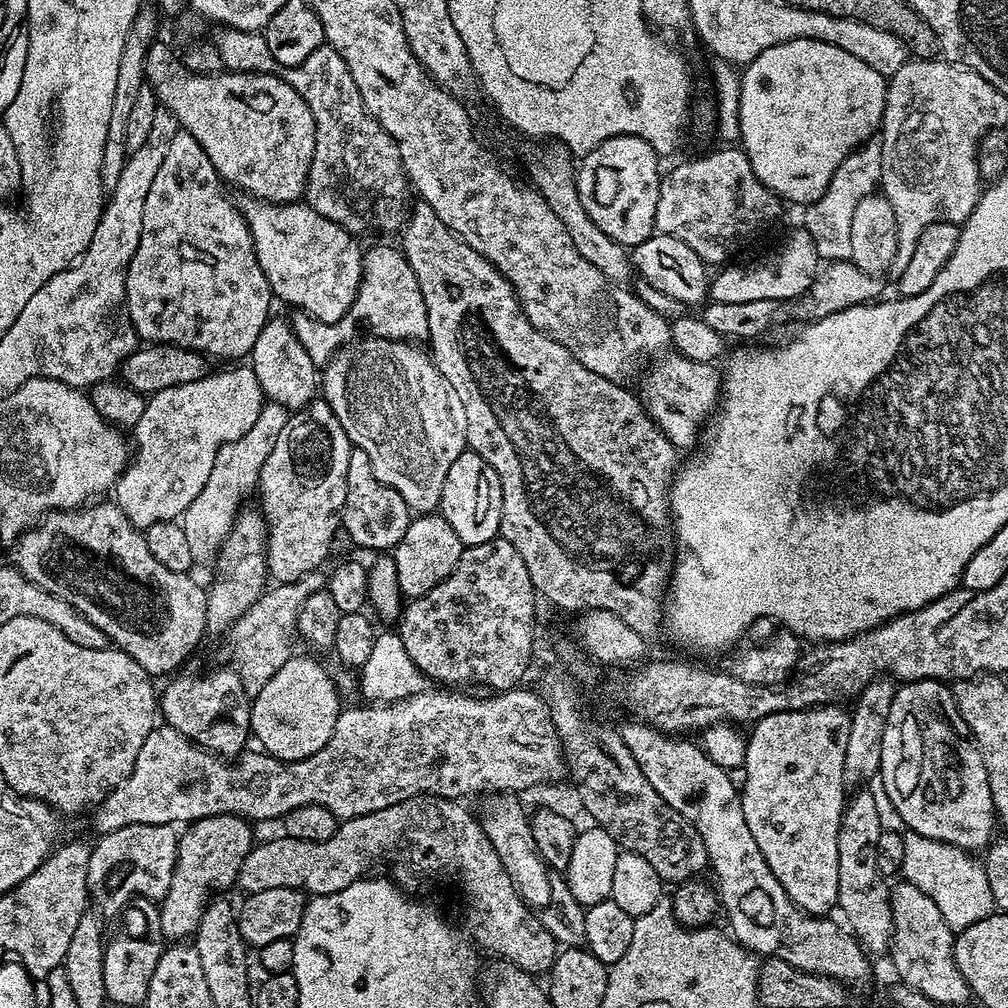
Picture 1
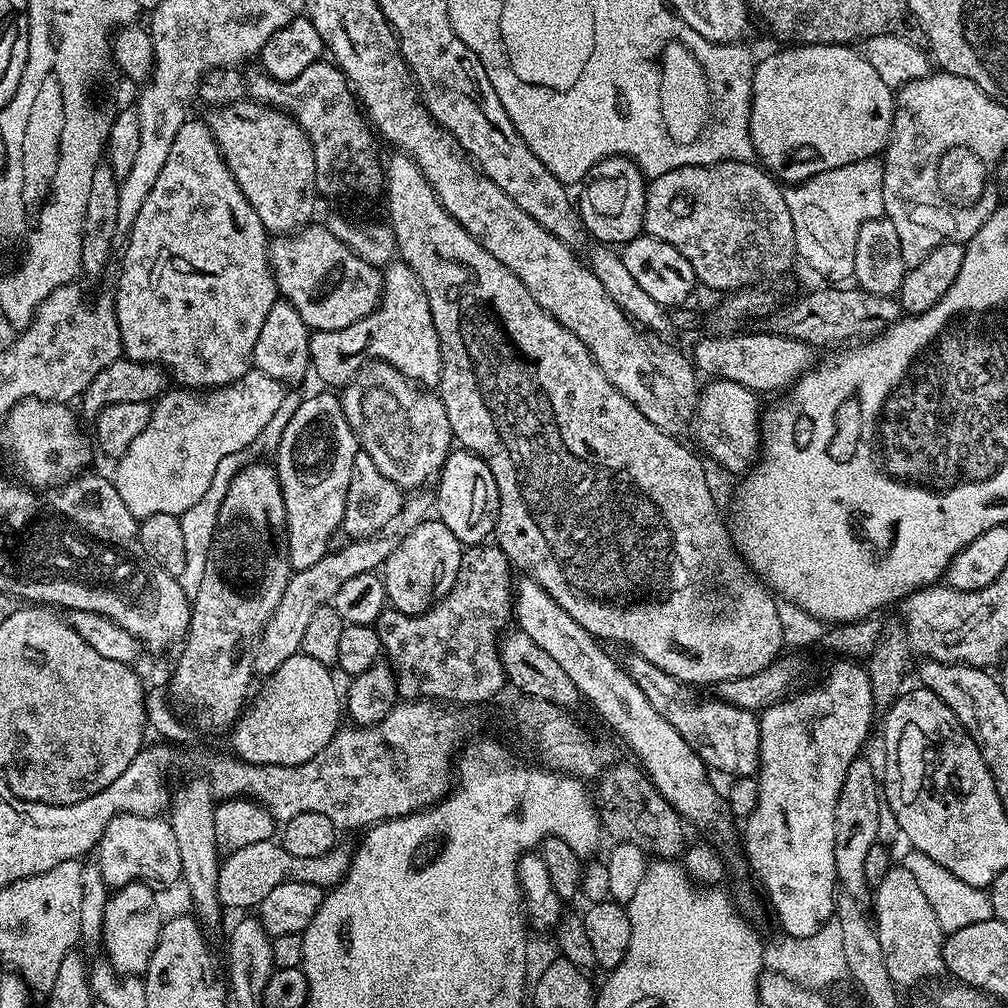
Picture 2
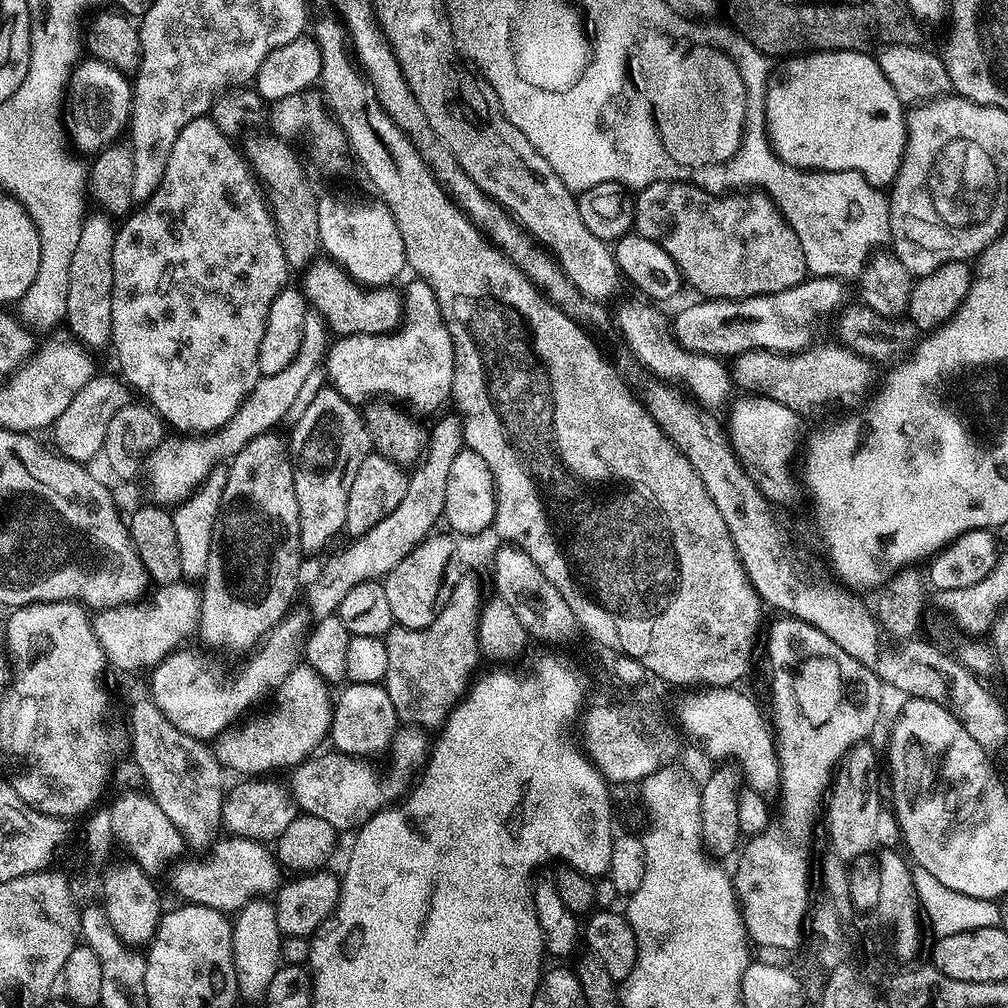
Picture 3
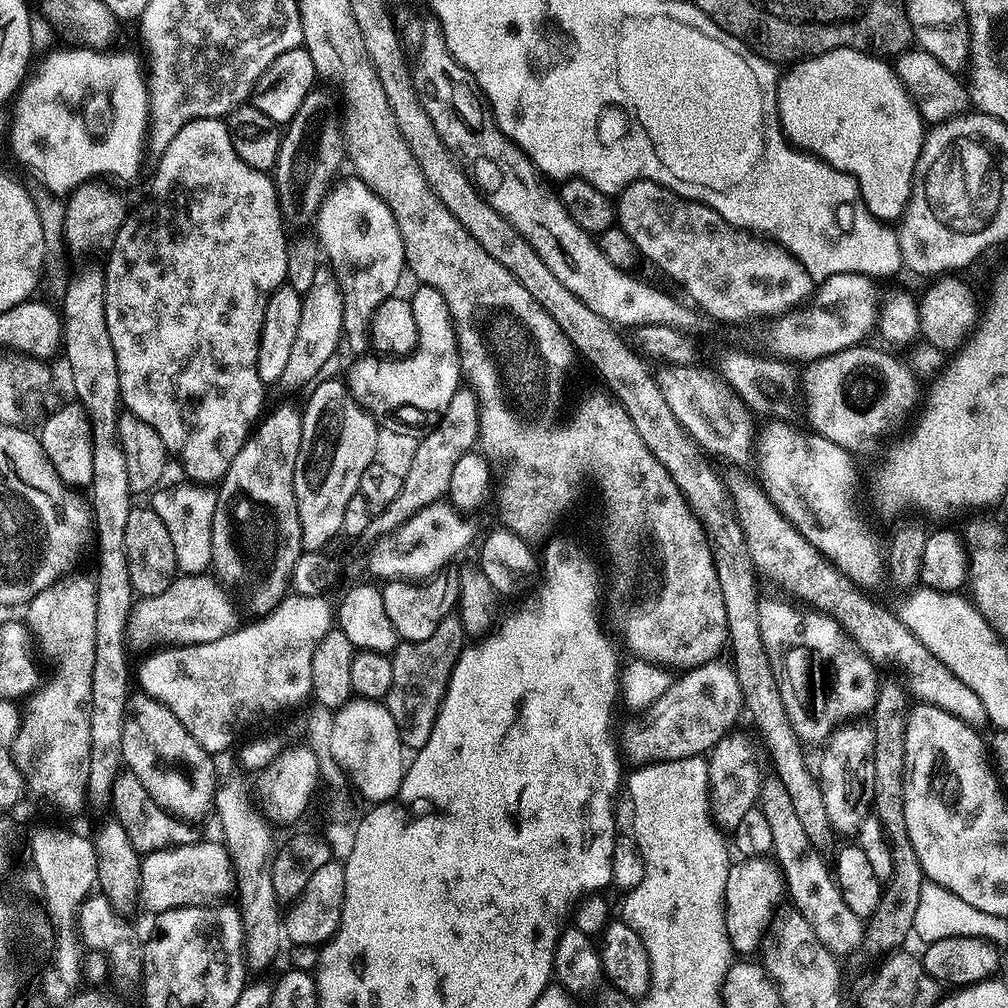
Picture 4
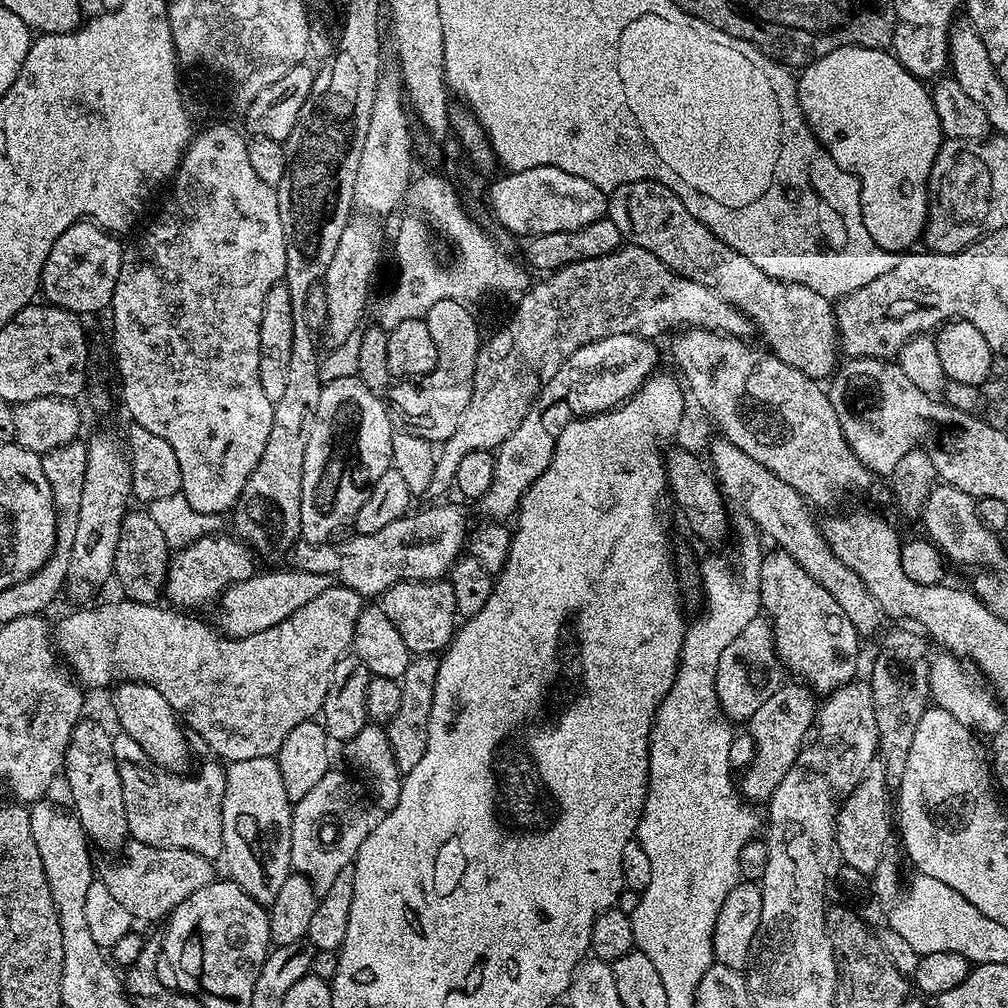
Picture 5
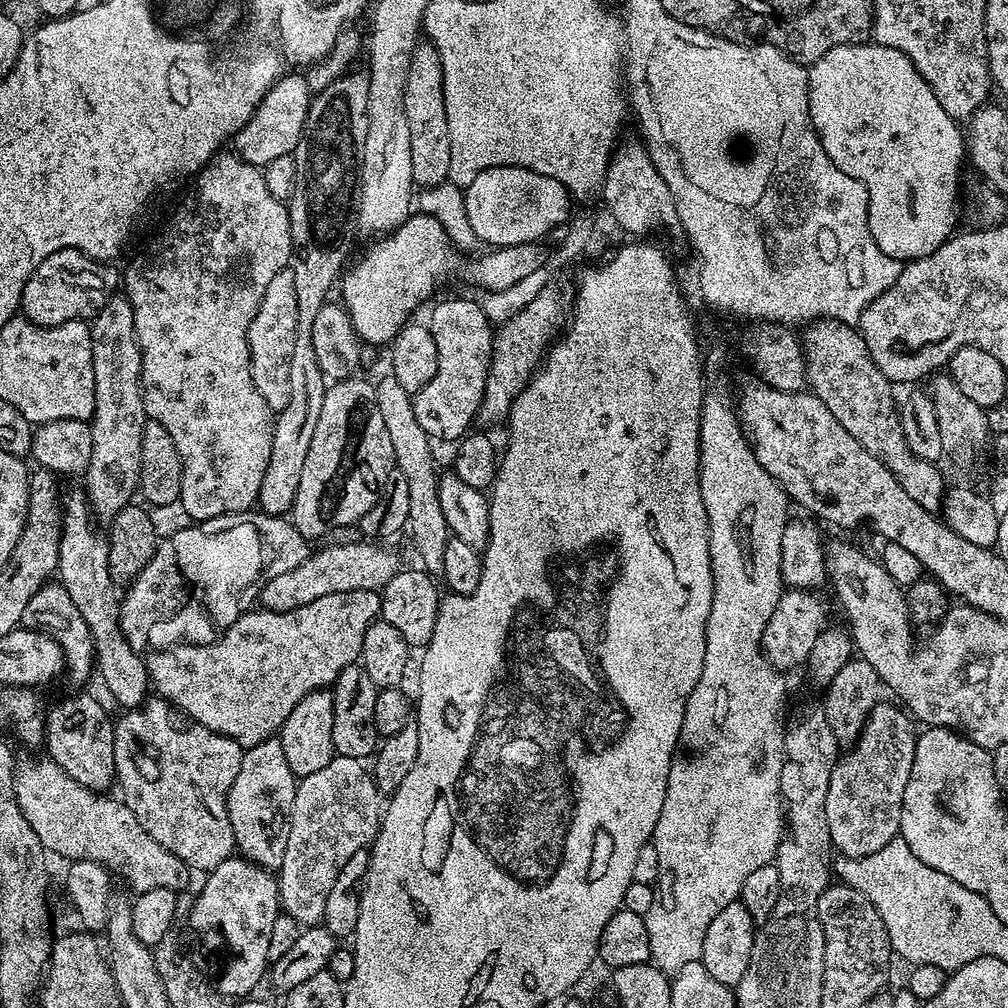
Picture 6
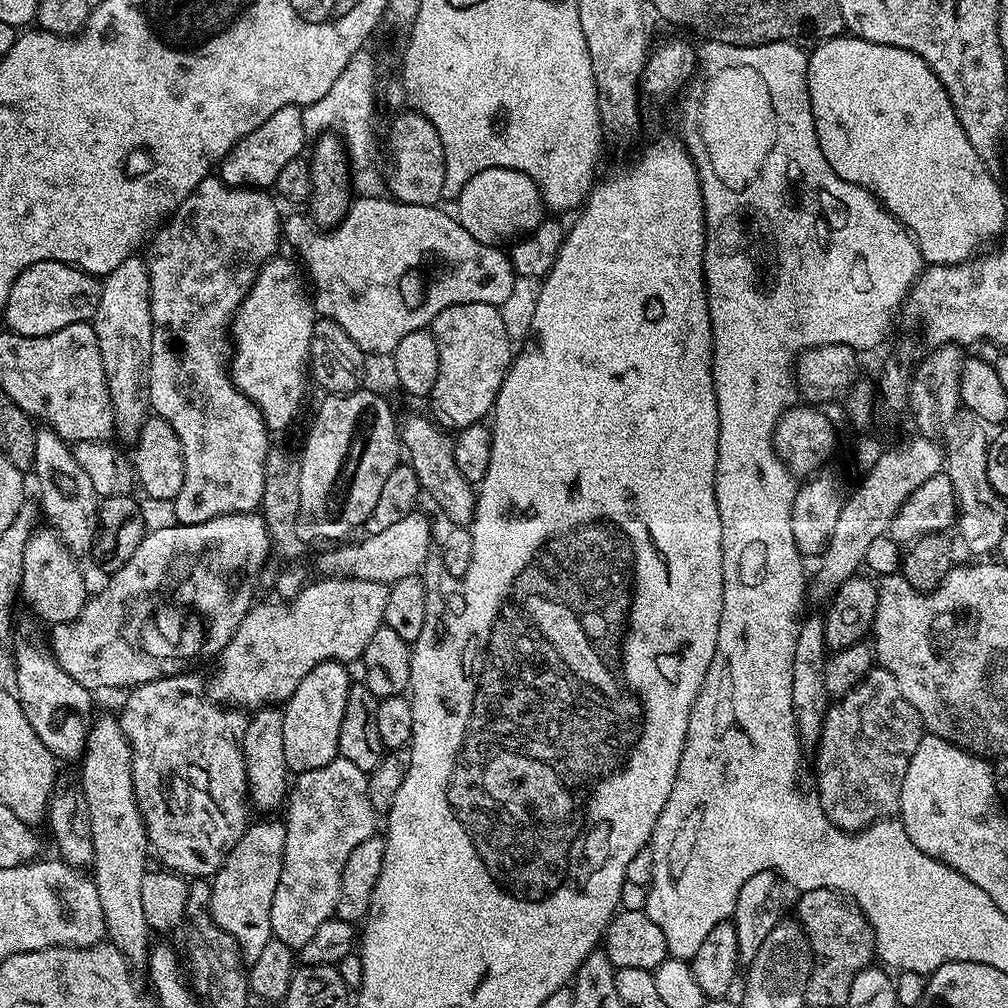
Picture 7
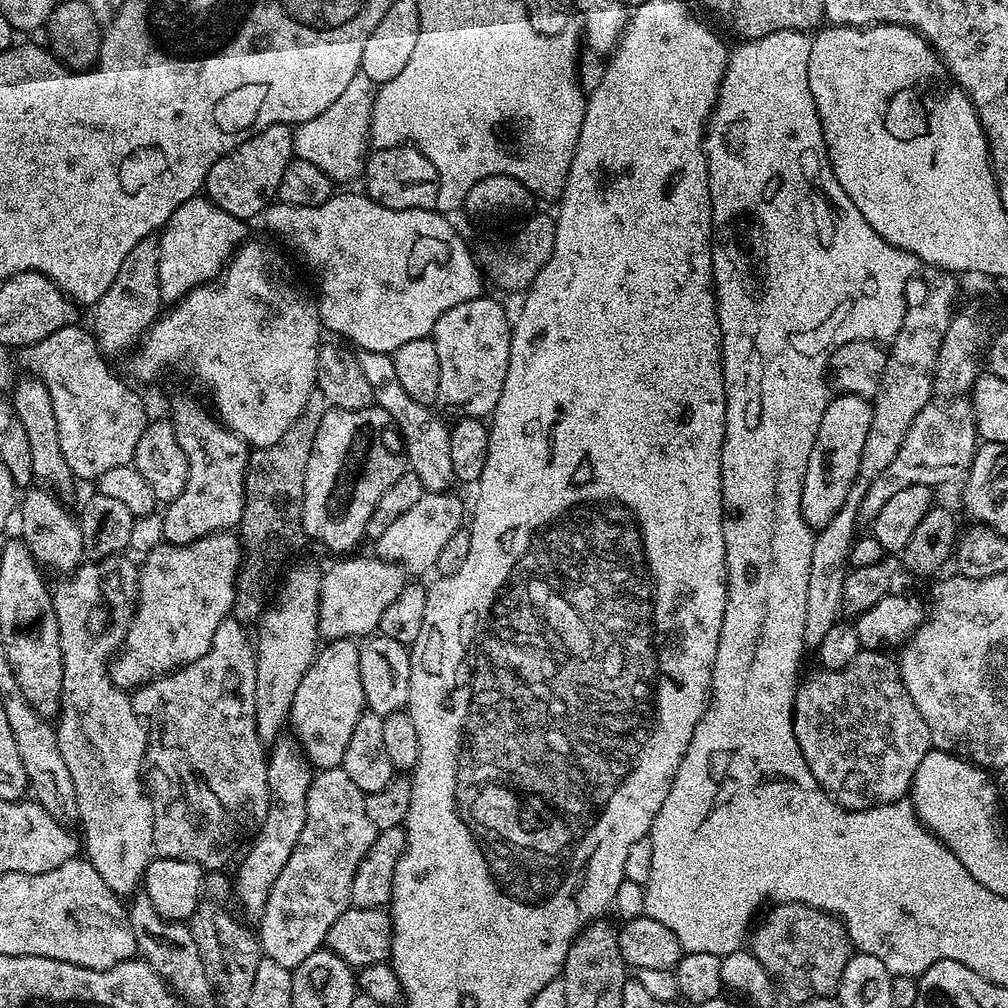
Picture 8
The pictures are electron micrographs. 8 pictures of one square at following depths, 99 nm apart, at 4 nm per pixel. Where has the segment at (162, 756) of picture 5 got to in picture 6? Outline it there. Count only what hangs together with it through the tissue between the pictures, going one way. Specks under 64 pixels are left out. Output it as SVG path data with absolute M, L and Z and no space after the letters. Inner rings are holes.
M76 490L63 497L62 523L60 526L60 557L58 580L74 601L74 606L86 618L92 635L94 664L98 676L104 679L108 692L121 704L121 709L140 707L150 696L150 681L145 657L127 642L120 629L120 605L116 591L118 585L108 569L108 541L95 528L94 517L83 491Z

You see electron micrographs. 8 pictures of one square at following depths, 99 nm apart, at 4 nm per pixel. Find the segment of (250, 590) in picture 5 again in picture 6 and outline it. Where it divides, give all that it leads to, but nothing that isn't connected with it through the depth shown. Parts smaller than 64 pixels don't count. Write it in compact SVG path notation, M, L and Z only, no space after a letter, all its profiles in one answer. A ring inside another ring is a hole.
M360 542L364 544L332 544L321 552L313 551L300 566L270 578L268 584L259 591L259 603L269 612L285 612L298 606L306 606L306 602L314 602L314 598L326 598L326 594L335 592L353 592L354 590L370 590L375 592L386 586L394 574L401 571L402 563L385 545L380 542Z

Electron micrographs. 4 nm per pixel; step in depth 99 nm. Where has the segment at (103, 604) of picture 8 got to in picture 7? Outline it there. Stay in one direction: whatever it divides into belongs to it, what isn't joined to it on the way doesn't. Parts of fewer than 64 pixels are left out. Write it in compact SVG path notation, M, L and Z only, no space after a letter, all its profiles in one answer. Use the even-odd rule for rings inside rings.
M115 715L100 716L93 719L92 727L88 729L88 742L84 745L84 754L80 768L80 788L84 791L82 804L86 809L90 826L93 828L93 858L90 865L90 875L96 882L98 898L102 902L102 914L107 939L128 959L133 966L143 965L148 958L150 947L150 929L145 911L142 910L142 882L146 873L144 859L150 856L148 832L144 829L144 819L134 794L132 781L132 745L119 719Z

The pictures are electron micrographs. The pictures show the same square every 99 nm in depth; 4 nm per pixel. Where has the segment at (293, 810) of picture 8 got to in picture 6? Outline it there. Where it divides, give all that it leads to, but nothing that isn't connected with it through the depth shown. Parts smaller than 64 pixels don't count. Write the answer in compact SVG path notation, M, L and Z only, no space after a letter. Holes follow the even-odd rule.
M233 854L220 863L219 866L212 869L211 872L207 873L203 877L204 885L201 886L200 892L195 893L195 900L193 902L193 908L190 910L188 916L186 917L186 923L188 923L188 928L192 931L192 944L201 952L204 956L213 956L214 959L220 960L220 981L218 981L218 987L220 993L223 996L229 998L248 998L253 995L252 992L260 984L260 979L265 979L266 973L270 968L270 961L268 959L268 951L270 950L270 930L274 926L274 918L278 918L282 914L282 909L280 907L280 885L278 883L277 877L273 875L271 871L267 868L262 868L257 864L253 864L251 861L241 858L239 855Z

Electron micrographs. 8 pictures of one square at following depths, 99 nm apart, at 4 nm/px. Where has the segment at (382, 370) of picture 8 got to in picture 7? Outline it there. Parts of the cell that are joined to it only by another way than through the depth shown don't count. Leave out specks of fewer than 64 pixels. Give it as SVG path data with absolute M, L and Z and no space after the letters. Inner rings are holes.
M408 416L405 420L403 417L399 433L406 449L407 463L412 465L414 474L418 474L421 489L427 495L429 492L433 502L444 511L443 519L449 520L453 526L471 525L476 512L477 489L462 474L462 470L458 470L458 462L454 462L453 437L435 420L424 416Z

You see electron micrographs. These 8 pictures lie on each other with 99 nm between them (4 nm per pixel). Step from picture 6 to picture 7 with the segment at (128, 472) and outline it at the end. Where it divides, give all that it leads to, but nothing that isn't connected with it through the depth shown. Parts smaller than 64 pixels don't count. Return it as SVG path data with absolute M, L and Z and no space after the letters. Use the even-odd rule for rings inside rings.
M140 254L128 256L122 266L103 277L100 285L100 301L92 329L98 338L98 350L102 354L102 370L106 374L108 397L112 412L116 415L117 437L134 442L142 430L150 412L148 403L148 371L152 357L152 283L148 277L148 264Z

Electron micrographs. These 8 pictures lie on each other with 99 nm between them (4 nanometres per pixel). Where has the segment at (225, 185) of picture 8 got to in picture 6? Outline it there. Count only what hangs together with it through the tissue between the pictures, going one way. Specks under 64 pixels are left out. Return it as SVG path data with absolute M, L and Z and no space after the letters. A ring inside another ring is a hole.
M285 74L273 82L252 117L234 134L236 155L257 166L274 162L274 158L292 155L298 146L298 138L302 138L308 107L312 105L314 92L313 89L308 89L308 84L310 85L310 80L307 75L291 74Z

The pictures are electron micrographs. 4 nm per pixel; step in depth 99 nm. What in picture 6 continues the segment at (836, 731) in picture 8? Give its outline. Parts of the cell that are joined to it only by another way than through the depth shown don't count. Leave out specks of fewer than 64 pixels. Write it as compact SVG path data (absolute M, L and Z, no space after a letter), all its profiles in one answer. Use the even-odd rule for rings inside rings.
M881 702L873 706L852 749L837 759L830 786L826 786L826 826L830 826L833 849L841 857L866 858L900 836L902 802L914 766L917 735L913 717L899 703Z

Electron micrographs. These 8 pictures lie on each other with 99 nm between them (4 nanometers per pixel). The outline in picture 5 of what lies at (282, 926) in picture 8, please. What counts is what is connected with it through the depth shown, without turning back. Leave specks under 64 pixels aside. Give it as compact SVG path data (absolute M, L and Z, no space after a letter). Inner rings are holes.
M330 770L292 810L292 867L312 884L317 894L330 890L342 866L352 864L370 827L368 808L356 784L344 772Z

